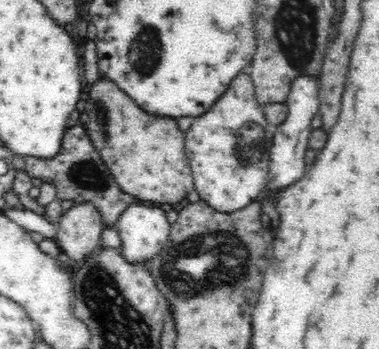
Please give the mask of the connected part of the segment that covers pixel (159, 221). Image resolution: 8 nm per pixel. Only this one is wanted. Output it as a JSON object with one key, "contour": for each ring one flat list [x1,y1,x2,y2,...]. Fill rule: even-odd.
{"contour":[[137,202,128,206,119,216,116,227,121,240,121,255,128,260,128,263,144,264,166,246,166,242,169,241,171,224,166,219,166,213,158,205]]}

